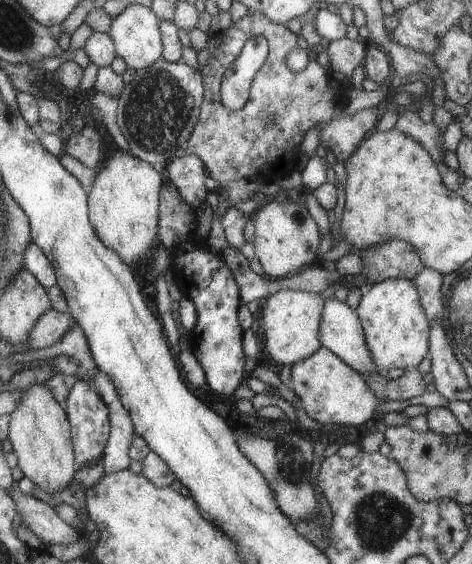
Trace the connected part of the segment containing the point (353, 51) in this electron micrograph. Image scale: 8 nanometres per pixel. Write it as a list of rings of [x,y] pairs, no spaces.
[[[347,38],[331,40],[325,50],[331,70],[342,73],[350,89],[350,75],[358,64],[363,64],[365,52],[365,43]]]

